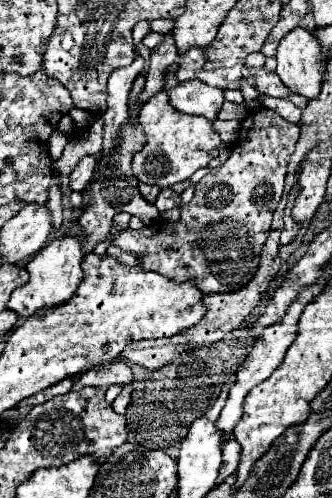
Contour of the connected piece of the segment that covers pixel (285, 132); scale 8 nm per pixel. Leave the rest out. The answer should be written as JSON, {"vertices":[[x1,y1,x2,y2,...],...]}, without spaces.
{"vertices":[[268,108,254,110,250,118,244,120,240,138,232,146,230,158,208,172,198,186,196,194,190,204,184,204,180,208,182,218,176,224,164,224,158,228,156,234,150,236,150,228,142,230,124,230,114,240,114,246,120,246,126,252,132,252,138,258,138,264,144,270,158,272,176,284,182,282,194,282,202,294,220,294,220,292,232,292,238,290,248,278,252,278,260,264,260,252,264,248,264,242,270,232,272,214,282,198,284,192,284,178,288,172,290,154,294,154,294,146,300,138,300,126,292,124,284,118,280,118,276,112]]}

